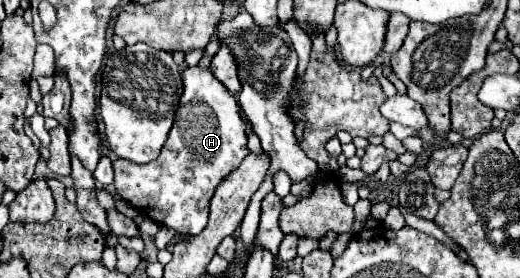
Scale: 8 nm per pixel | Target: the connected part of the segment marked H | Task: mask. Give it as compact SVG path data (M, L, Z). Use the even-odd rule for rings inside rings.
M187 67L183 71L183 95L179 101L179 109L175 113L173 129L161 149L161 155L145 165L129 163L127 159L113 161L115 169L115 189L121 199L133 205L141 215L153 219L163 227L171 227L177 233L197 235L205 229L209 217L209 201L211 201L217 185L249 155L247 149L247 123L241 117L241 107L237 99L211 75L209 69Z

